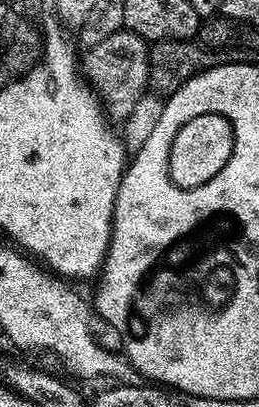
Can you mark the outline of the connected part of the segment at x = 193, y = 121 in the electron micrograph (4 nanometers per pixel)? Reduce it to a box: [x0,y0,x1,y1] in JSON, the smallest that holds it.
[166,108,239,189]

